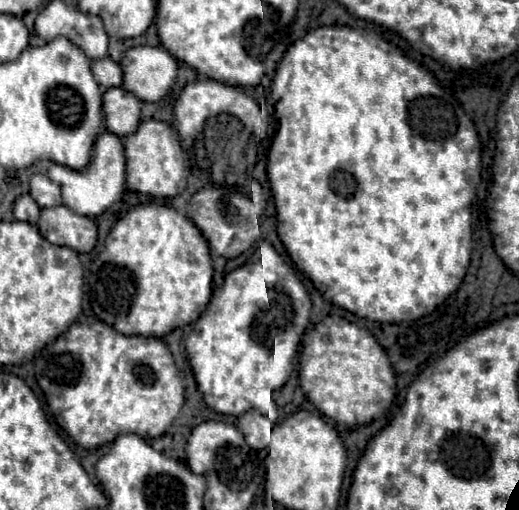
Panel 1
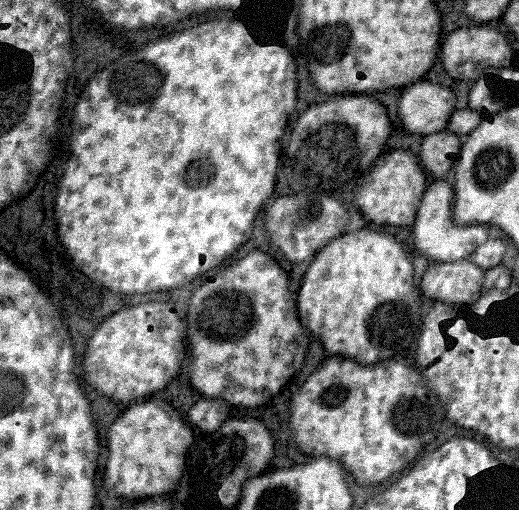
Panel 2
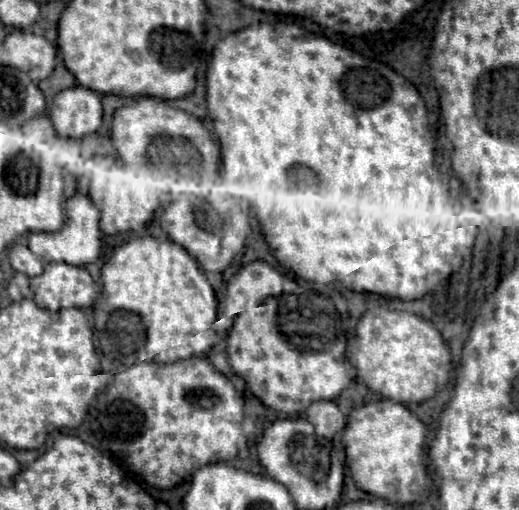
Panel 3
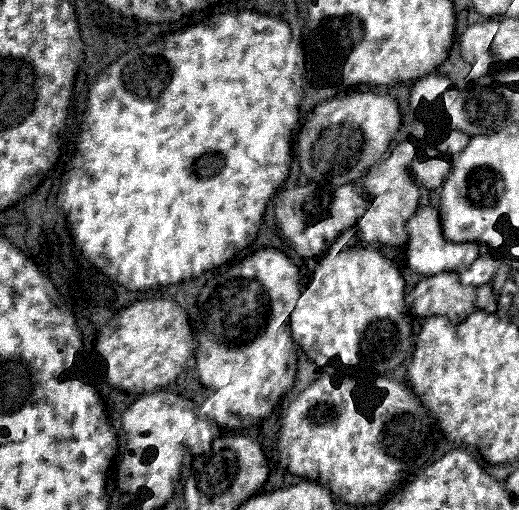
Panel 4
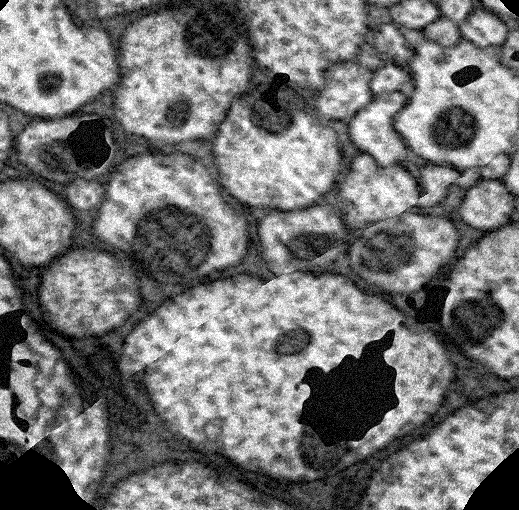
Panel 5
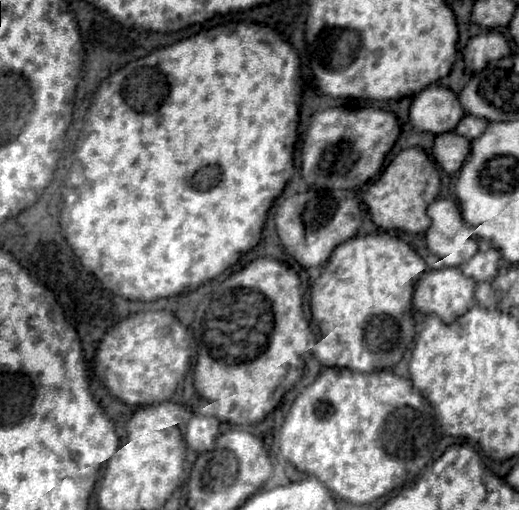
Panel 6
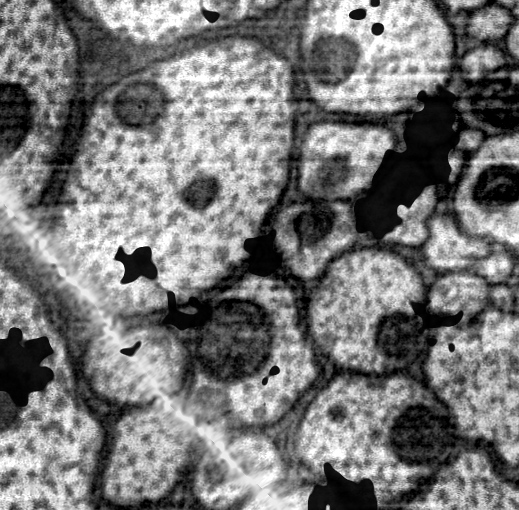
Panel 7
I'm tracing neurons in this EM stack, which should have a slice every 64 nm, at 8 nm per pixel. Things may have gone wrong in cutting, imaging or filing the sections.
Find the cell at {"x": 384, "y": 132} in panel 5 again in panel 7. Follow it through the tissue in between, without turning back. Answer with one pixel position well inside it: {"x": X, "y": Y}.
{"x": 447, "y": 250}

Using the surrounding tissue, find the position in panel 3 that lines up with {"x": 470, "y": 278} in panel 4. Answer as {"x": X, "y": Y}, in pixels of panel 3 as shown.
{"x": 36, "y": 269}

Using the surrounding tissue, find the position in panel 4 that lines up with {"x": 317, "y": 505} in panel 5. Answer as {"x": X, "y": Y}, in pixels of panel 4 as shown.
{"x": 95, "y": 46}

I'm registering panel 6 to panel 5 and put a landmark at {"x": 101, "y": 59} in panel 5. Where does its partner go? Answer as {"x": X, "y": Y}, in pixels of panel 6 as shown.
{"x": 317, "y": 501}

